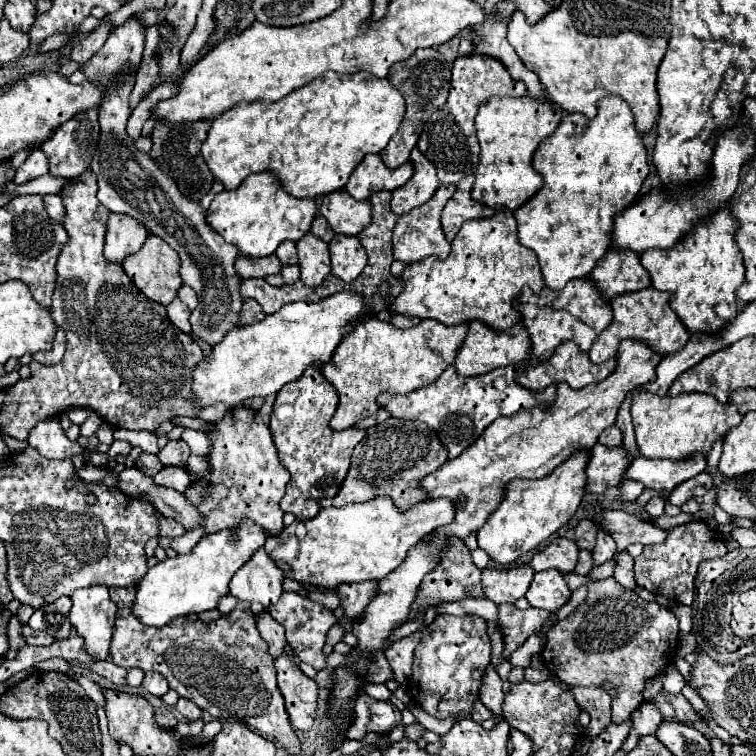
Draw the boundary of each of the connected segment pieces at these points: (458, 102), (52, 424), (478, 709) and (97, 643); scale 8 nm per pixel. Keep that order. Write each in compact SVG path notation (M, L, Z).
M464 55L458 57L452 65L452 87L448 101L442 109L438 109L430 119L426 121L426 127L420 135L418 149L426 159L436 167L438 179L444 185L458 183L464 175L476 173L478 165L478 141L476 141L476 129L474 129L474 117L478 113L478 107L482 101L488 101L494 95L508 95L508 97L520 97L526 95L526 85L522 81L514 81L506 67L488 55Z
M50 417L38 423L30 431L28 443L46 459L72 459L74 455L80 455L80 457L84 455L84 447L76 441L70 441L64 435L58 417Z
M478 701L478 703L474 703L474 711L472 711L472 719L476 721L476 723L482 723L484 719L490 719L490 717L494 717L494 713L488 709L488 707L484 707L482 705L482 701Z
M94 585L88 589L78 589L70 599L70 621L78 635L84 639L84 651L94 661L106 661L118 611L110 601L108 587Z

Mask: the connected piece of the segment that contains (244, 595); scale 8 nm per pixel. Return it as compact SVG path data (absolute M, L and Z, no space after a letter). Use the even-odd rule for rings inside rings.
M258 549L254 559L250 559L232 577L230 595L270 607L282 595L282 581L284 573L274 565L274 561L264 553L264 549Z

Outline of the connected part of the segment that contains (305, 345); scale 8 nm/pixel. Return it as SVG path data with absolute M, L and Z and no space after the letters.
M342 291L318 303L288 303L278 313L266 315L260 323L234 327L234 331L228 331L210 355L194 367L190 401L198 407L208 407L214 403L236 407L252 397L268 397L278 393L286 383L300 379L308 365L316 361L330 361L348 325L366 317L366 311L368 309L362 295Z

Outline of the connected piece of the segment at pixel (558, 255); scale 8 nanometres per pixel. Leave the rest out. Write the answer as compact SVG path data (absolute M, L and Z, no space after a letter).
M608 95L600 99L598 115L594 119L588 119L582 113L566 113L556 131L534 151L532 167L542 175L544 185L528 203L514 211L518 221L518 241L536 253L544 283L550 289L560 291L570 279L586 277L594 269L596 261L608 251L612 243L614 217L636 201L650 171L646 147L636 131L630 105L620 95Z

